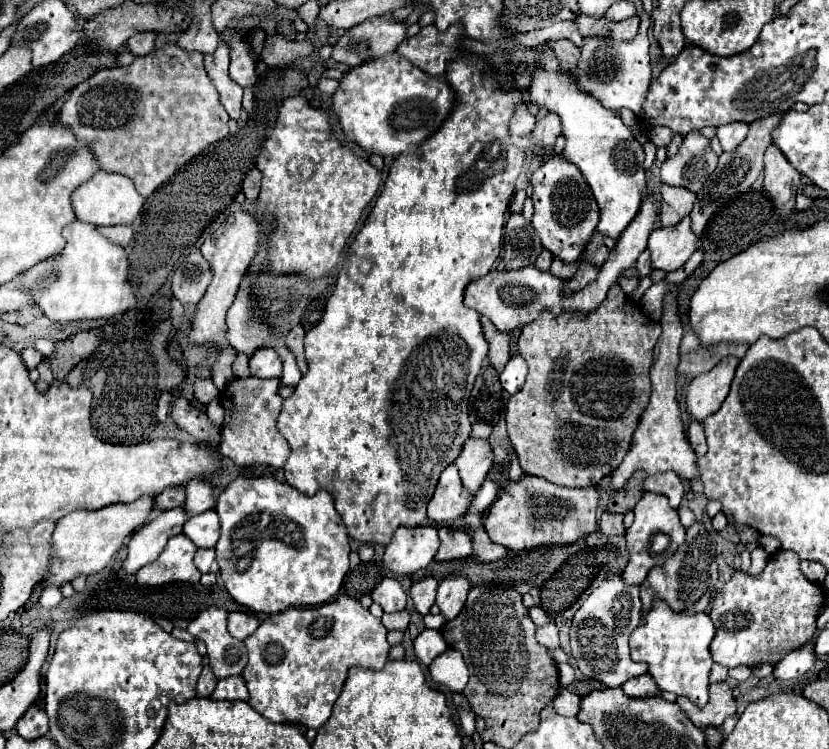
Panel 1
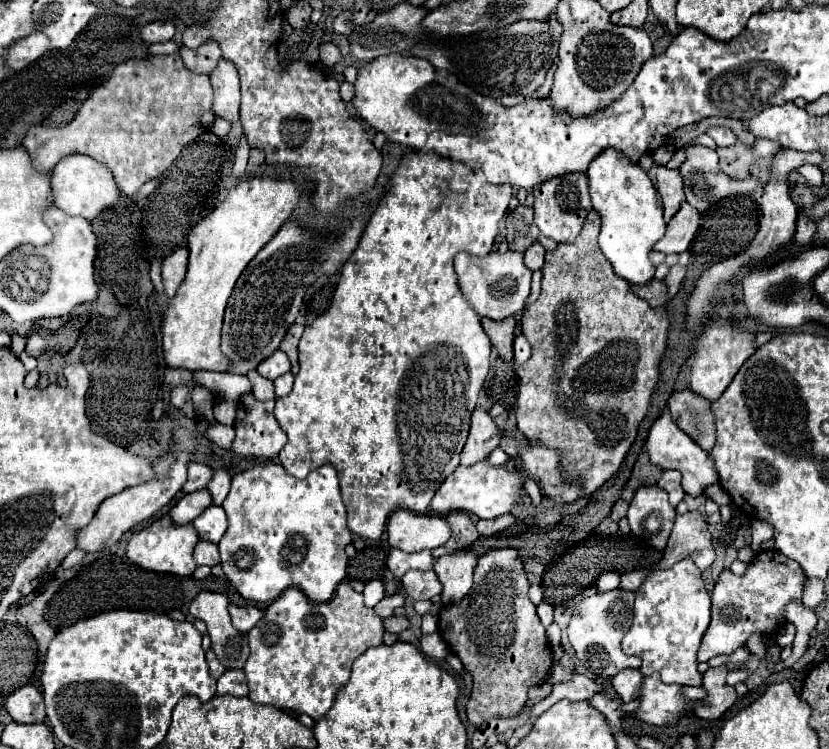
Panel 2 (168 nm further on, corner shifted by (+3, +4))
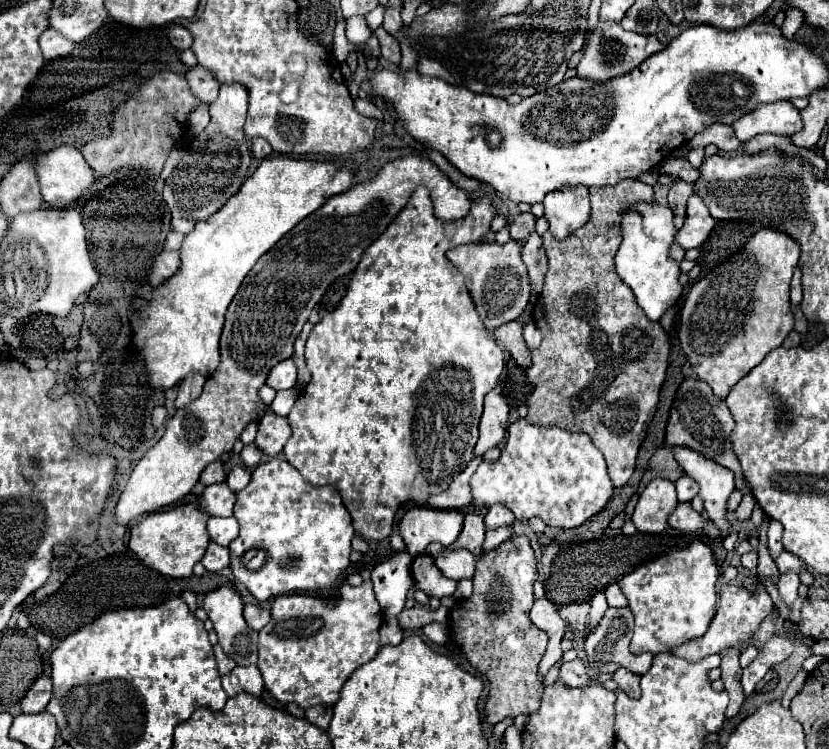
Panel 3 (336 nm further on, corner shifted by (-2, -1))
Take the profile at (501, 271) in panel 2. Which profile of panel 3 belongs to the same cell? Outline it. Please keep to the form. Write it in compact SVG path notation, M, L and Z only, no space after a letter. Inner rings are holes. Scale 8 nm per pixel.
M490 241L490 243L470 243L470 245L458 245L446 251L446 257L450 263L458 267L458 271L464 275L468 293L476 305L476 311L484 323L486 329L494 331L500 325L514 321L522 315L524 307L528 305L528 295L530 295L530 283L528 283L528 273L526 265L522 263L520 257L522 245L516 241L508 241L504 245Z

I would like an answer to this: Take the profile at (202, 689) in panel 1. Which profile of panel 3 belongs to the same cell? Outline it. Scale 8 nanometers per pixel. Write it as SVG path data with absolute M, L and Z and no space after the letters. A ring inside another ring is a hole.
M214 645L214 655L216 655L216 661L218 661L218 671L220 671L220 675L226 675L226 673L230 673L230 671L236 667L236 663L222 651L220 645Z

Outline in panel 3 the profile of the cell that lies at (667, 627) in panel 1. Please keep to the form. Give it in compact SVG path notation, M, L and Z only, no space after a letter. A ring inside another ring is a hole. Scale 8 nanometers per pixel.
M694 539L688 547L682 549L670 549L668 553L642 563L638 571L630 571L630 575L624 575L618 585L622 587L624 597L628 599L628 607L634 615L634 637L630 641L632 653L668 653L672 647L686 643L690 639L702 637L710 625L710 619L716 613L716 581L718 581L718 567L712 559L710 547Z

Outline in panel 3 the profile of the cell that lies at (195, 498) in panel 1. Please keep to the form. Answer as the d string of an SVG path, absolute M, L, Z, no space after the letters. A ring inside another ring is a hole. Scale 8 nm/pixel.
M236 465L236 467L230 471L226 483L228 483L228 487L230 487L232 491L242 491L242 489L250 483L250 471L246 471L244 467Z

